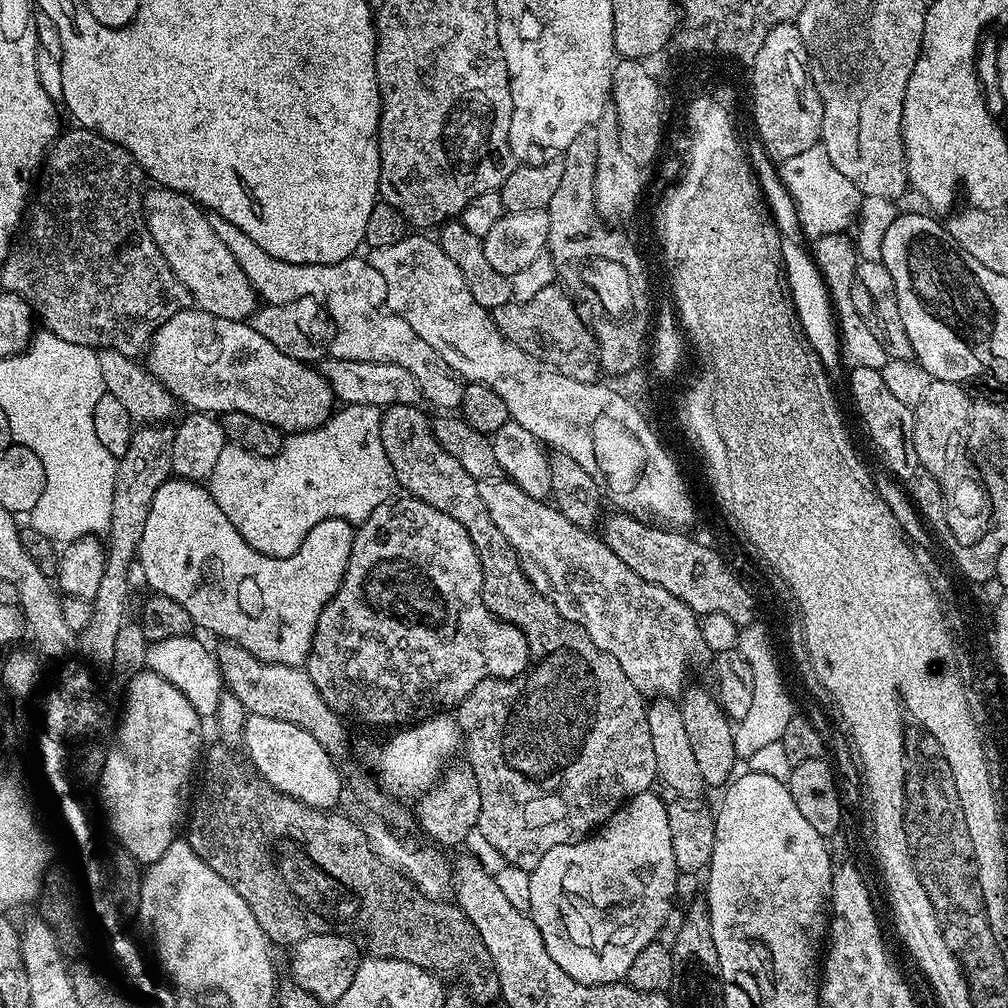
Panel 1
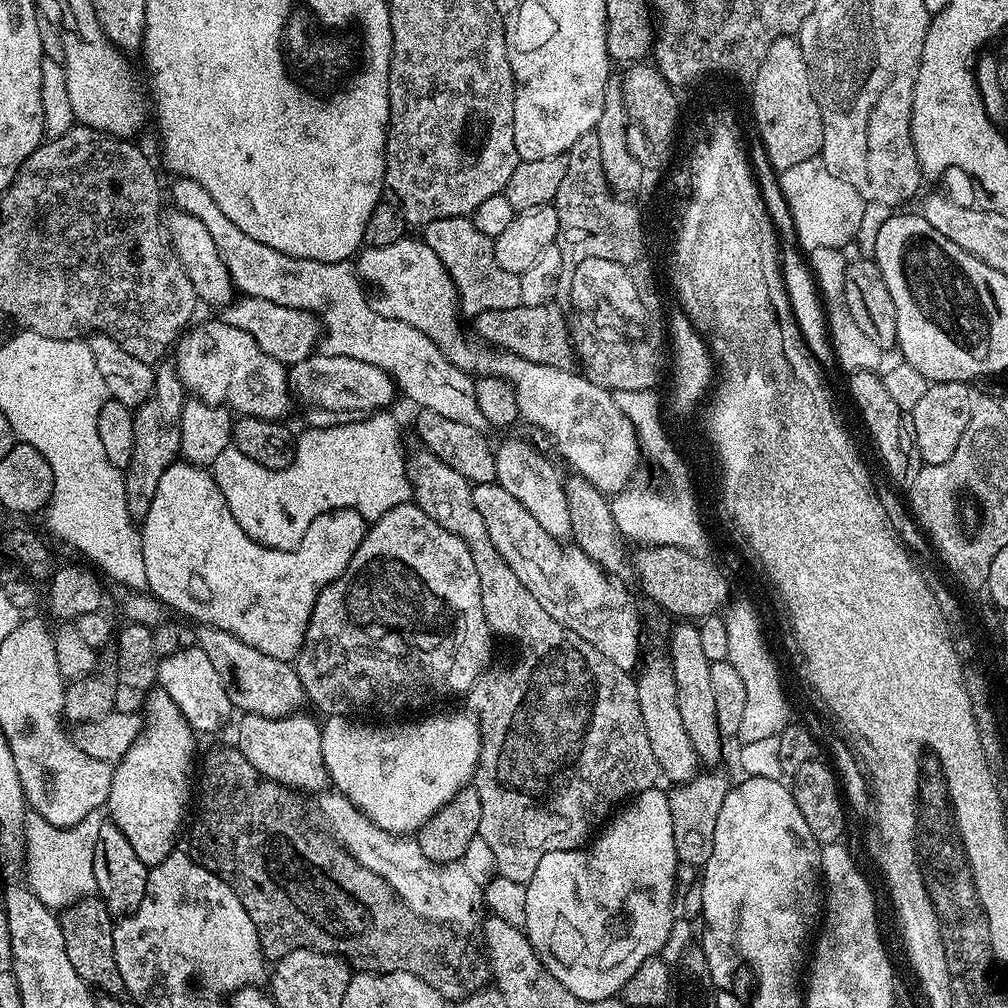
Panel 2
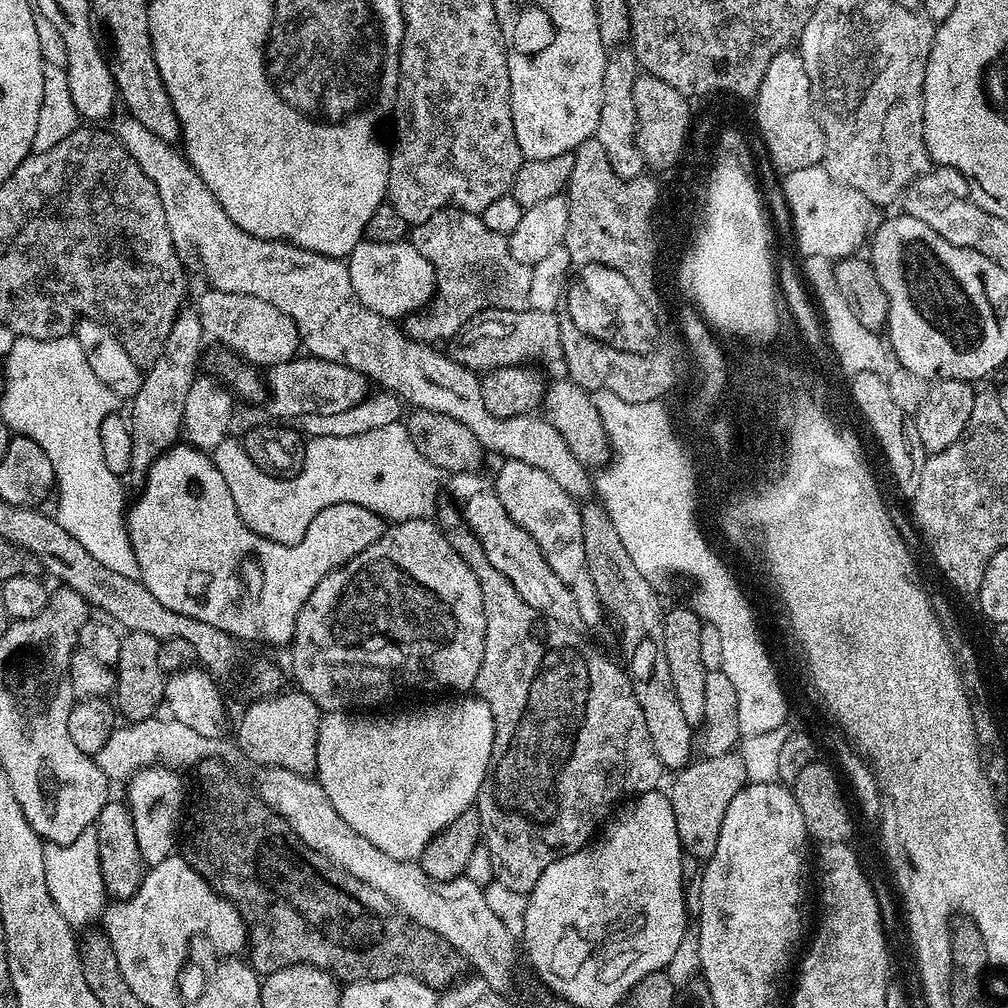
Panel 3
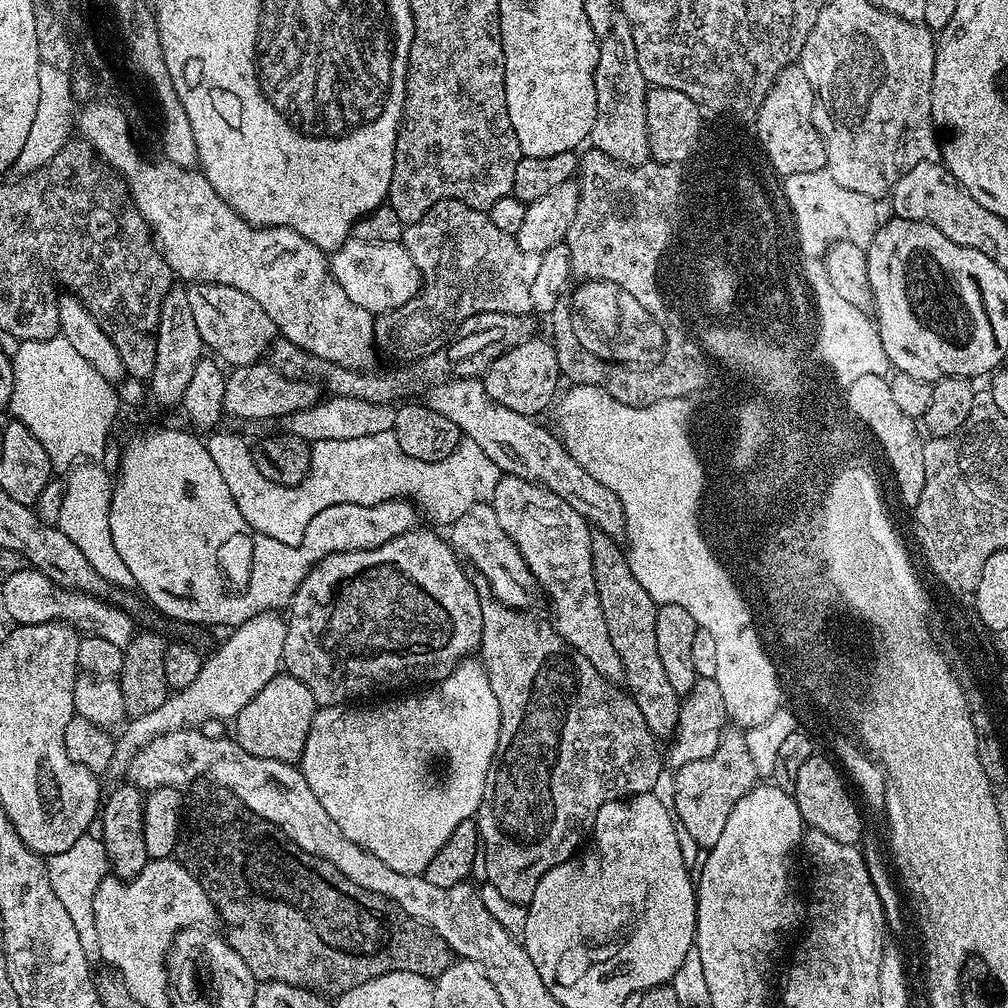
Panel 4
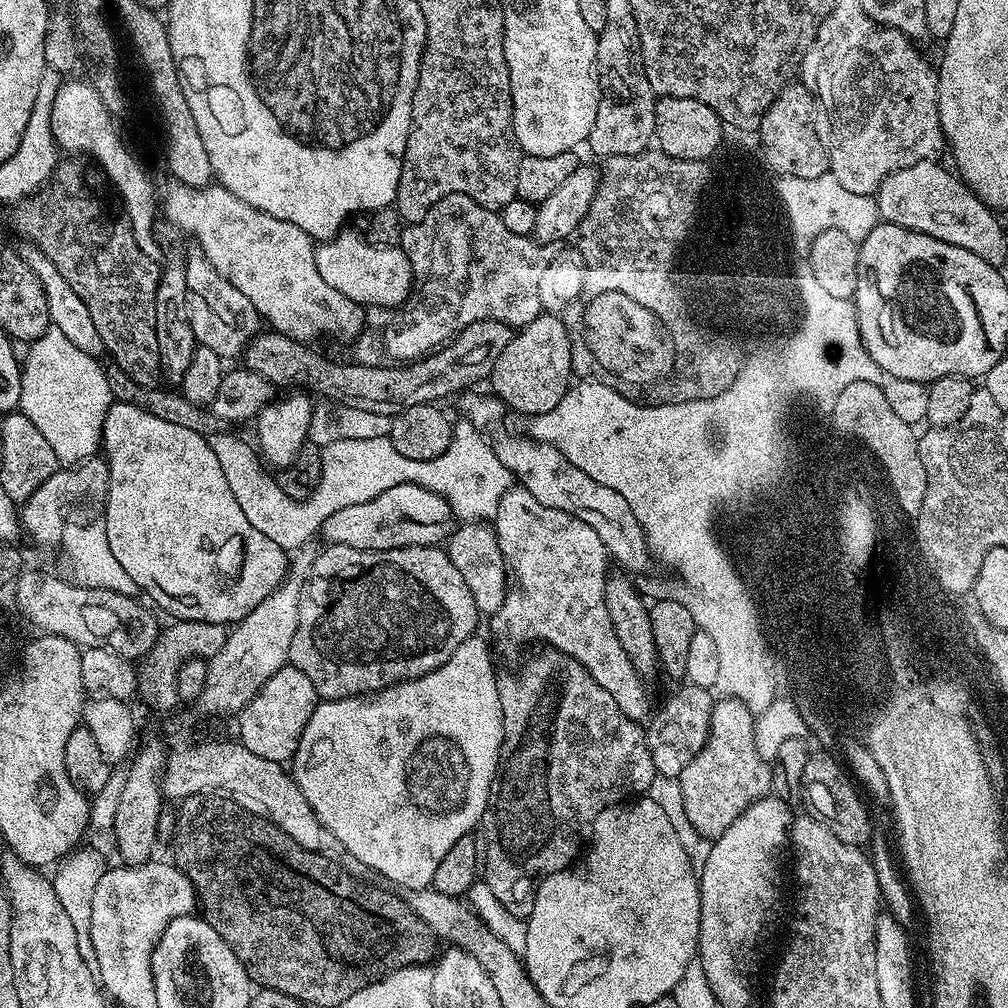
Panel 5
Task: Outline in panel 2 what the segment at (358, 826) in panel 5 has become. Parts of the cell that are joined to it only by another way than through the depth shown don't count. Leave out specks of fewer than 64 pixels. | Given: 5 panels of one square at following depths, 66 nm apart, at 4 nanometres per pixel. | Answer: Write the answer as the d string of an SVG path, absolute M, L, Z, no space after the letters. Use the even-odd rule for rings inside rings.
M471 715L465 716L428 716L425 720L416 720L413 724L396 724L393 728L371 728L371 723L357 722L347 716L330 716L323 721L320 737L322 738L322 758L326 762L328 779L331 787L339 795L347 796L355 808L359 808L365 816L371 818L382 830L393 834L416 834L431 816L438 814L442 806L449 804L463 788L473 783L476 765L480 763L480 726Z

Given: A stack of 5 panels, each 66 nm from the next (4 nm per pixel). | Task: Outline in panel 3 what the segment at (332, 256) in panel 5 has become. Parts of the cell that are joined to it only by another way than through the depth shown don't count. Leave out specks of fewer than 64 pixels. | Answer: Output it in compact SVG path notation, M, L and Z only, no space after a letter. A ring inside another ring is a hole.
M363 239L358 246L354 246L346 263L350 286L358 302L379 316L397 318L419 313L436 294L434 266L430 266L430 262L422 258L422 254L407 239L398 242L370 242Z

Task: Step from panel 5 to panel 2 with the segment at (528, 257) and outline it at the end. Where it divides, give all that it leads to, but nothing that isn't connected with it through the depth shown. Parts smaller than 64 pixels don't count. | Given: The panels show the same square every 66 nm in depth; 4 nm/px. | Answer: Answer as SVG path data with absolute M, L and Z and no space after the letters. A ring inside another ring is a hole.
M466 216L438 218L423 225L422 232L424 243L430 246L430 250L434 250L434 254L438 254L454 282L456 293L460 295L461 313L468 315L469 312L469 317L475 318L481 312L510 310L523 305L519 275L504 270L498 264L493 237L482 234L482 230L474 226L471 218Z

